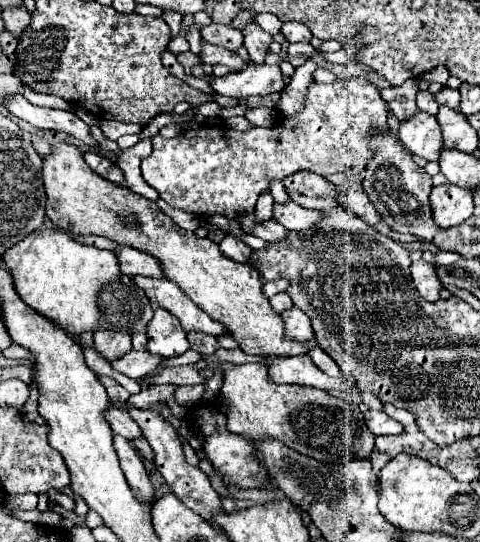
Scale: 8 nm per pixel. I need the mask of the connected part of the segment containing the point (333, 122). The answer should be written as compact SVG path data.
M349 77L337 79L333 83L317 83L311 81L307 87L307 99L303 111L293 117L285 117L283 125L273 127L251 127L241 133L235 129L203 125L199 129L185 129L173 139L155 135L153 137L153 153L143 159L141 171L143 179L157 189L159 197L167 201L171 207L183 209L197 217L225 215L227 219L235 219L245 213L255 211L255 203L263 191L269 191L269 183L273 179L283 181L285 177L297 171L313 171L321 177L331 177L337 173L357 175L365 169L371 159L371 149L367 145L367 137L375 127L385 129L389 117L387 103L381 99L379 91L365 77Z

